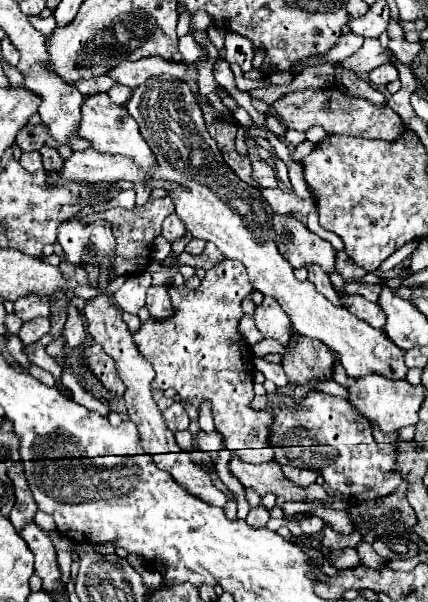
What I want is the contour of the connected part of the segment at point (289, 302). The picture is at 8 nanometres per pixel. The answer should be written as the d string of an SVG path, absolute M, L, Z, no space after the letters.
M149 79L147 83L139 85L137 89L133 89L133 95L127 103L127 111L133 115L133 119L139 125L145 125L145 139L147 145L151 147L155 159L157 159L157 167L151 169L143 169L139 165L135 165L131 159L127 157L115 157L115 155L103 155L103 153L95 153L91 147L85 151L73 151L73 155L65 161L65 167L55 173L49 175L49 183L55 183L59 179L67 179L67 181L87 181L87 183L99 183L99 181L131 181L133 189L137 193L137 203L145 203L147 195L151 193L151 189L147 187L149 181L171 181L177 183L179 189L165 189L175 205L177 217L183 221L185 229L195 237L195 239L203 239L203 241L211 241L215 243L215 247L227 257L227 259L237 259L245 265L249 281L253 283L253 287L263 293L265 297L273 297L281 309L289 315L291 325L297 333L307 335L311 339L321 341L331 353L339 355L339 363L345 369L347 377L351 379L359 379L363 375L383 375L387 379L405 379L407 375L407 367L403 363L403 351L399 347L395 347L395 343L391 343L387 339L387 335L383 335L383 331L373 329L371 325L363 323L361 319L355 319L355 315L351 315L347 309L343 307L335 307L331 305L327 299L323 299L323 295L319 295L315 291L315 287L311 287L309 281L297 281L293 275L293 267L291 263L287 263L287 259L279 253L277 245L275 245L275 231L271 227L271 207L269 203L263 199L261 191L255 187L247 187L247 183L243 183L223 161L223 155L217 147L217 143L211 139L201 109L189 89L187 83L183 81L163 81L163 79Z

